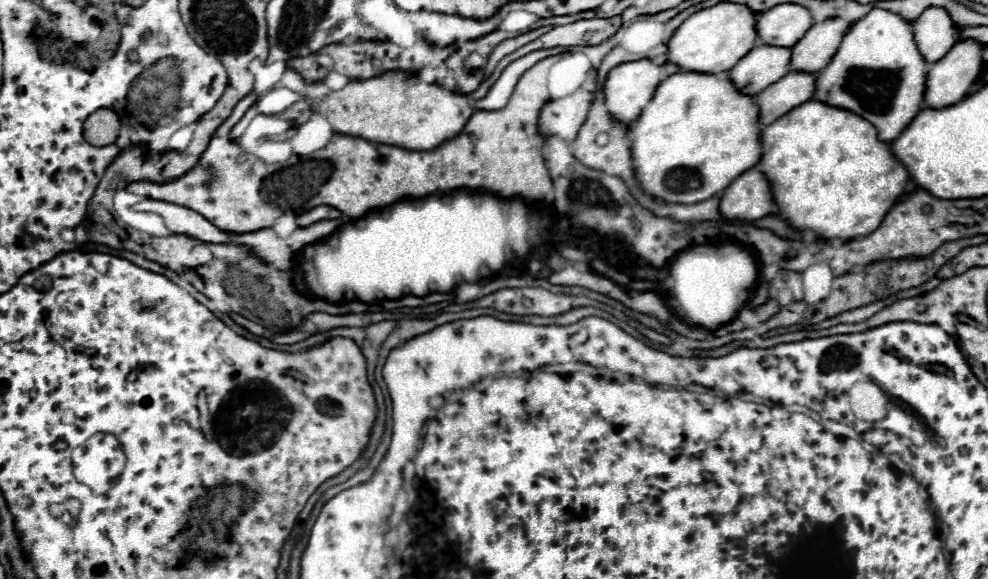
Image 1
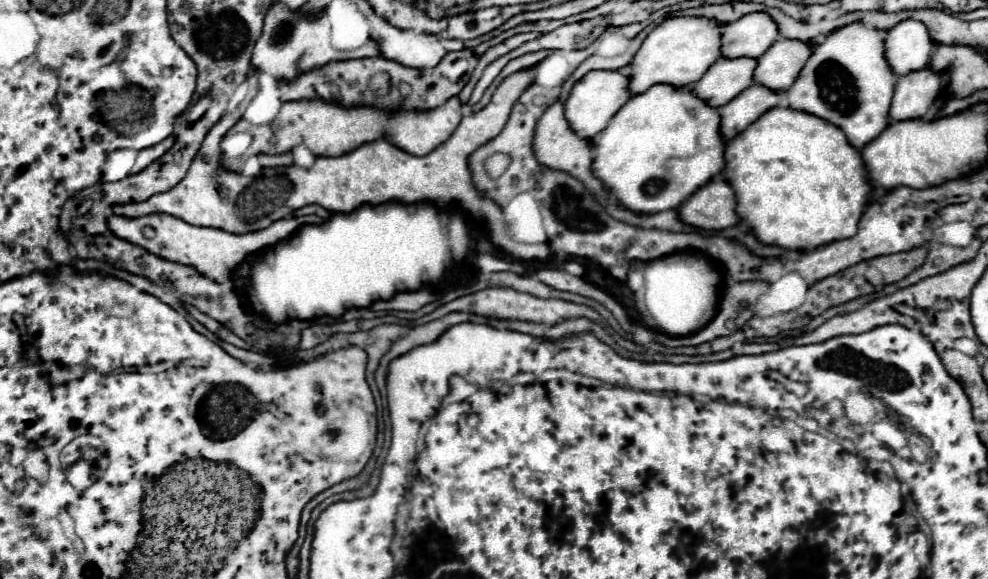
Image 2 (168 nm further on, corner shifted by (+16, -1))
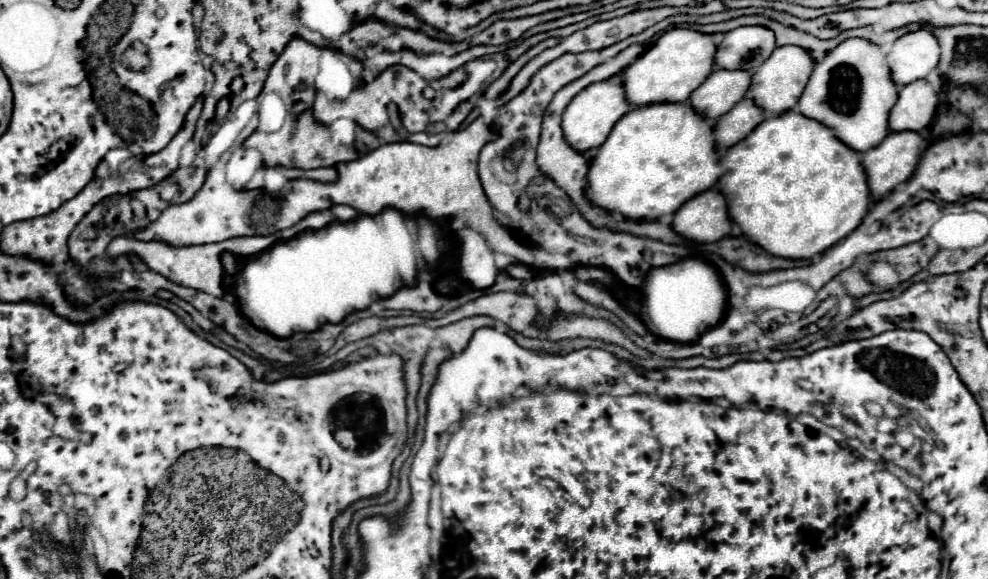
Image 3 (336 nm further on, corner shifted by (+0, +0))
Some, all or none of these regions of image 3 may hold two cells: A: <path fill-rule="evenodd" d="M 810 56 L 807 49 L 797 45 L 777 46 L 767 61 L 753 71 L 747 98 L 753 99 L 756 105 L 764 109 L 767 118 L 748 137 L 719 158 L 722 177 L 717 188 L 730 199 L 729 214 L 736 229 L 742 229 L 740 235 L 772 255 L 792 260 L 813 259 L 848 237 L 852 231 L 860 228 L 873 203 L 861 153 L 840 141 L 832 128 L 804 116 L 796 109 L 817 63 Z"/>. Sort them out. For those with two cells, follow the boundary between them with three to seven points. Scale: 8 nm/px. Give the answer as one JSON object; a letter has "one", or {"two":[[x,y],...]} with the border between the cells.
{"A":{"two":[[795,109],[790,108],[767,116]]}}

